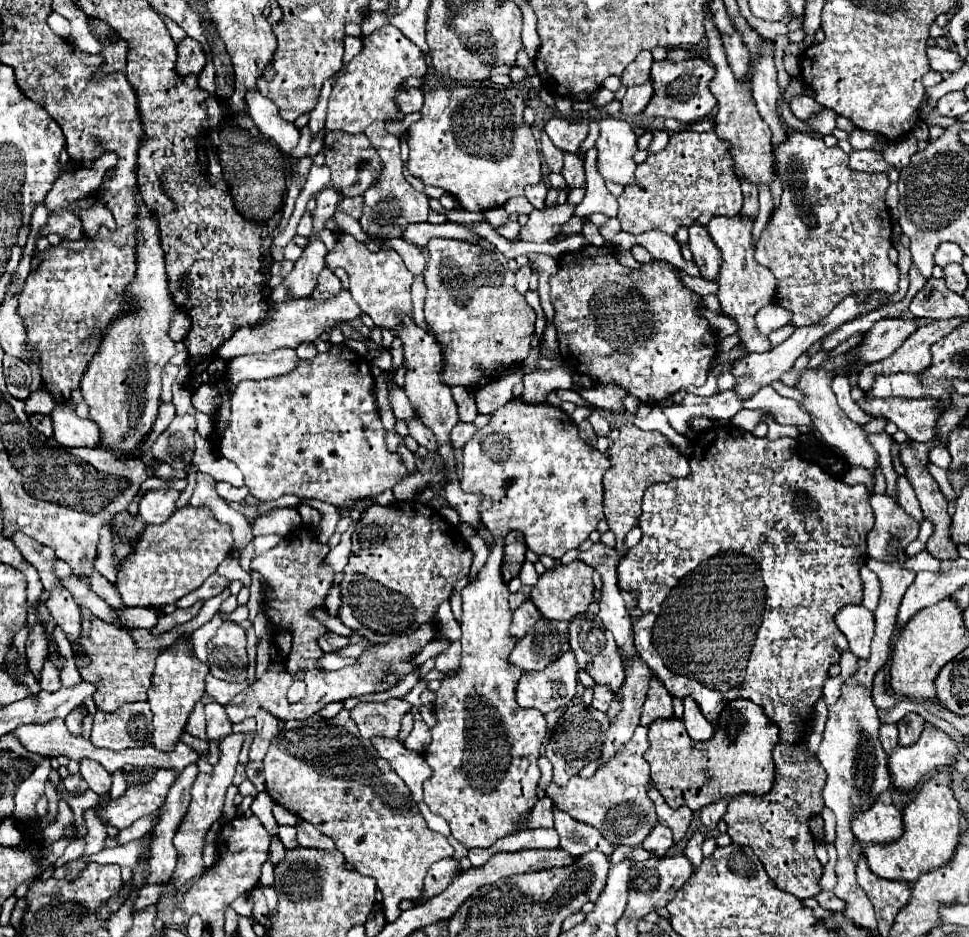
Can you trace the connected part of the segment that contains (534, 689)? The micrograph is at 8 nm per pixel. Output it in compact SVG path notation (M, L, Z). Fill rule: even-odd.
M569 650L547 670L533 672L533 682L529 682L529 672L523 672L517 686L517 702L523 708L537 708L547 714L567 706L575 696L575 686L575 656Z

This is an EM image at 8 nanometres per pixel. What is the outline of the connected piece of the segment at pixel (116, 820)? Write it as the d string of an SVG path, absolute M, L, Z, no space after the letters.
M157 770L147 784L129 786L121 798L109 800L105 806L97 804L95 812L99 814L99 820L103 824L123 830L141 816L159 810L159 806L163 806L163 798L167 798L167 790L171 788L173 780L175 770Z

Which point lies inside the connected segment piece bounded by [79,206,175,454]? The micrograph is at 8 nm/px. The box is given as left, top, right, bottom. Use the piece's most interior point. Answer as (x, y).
(122, 386)

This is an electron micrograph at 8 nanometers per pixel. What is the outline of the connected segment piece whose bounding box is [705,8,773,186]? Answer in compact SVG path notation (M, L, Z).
M707 8L707 20L705 20L705 30L709 38L709 60L715 64L715 78L711 80L711 94L717 98L717 116L715 116L715 134L717 138L723 138L729 144L731 158L733 158L733 170L739 180L751 180L755 186L769 186L773 178L773 154L771 154L771 130L769 126L761 120L753 96L751 96L751 80L739 82L725 58L725 48L721 44L721 34L715 28L713 22L713 12Z

